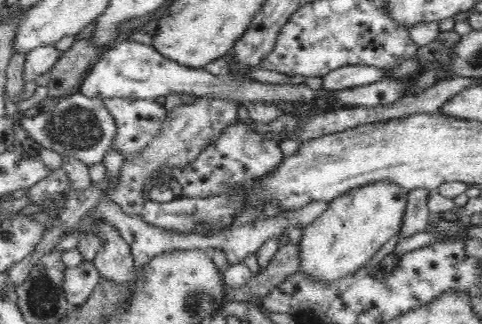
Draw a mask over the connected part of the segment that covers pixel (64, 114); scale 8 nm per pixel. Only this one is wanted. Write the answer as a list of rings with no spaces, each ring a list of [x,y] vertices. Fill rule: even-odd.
[[[77,91],[72,95],[62,96],[51,112],[22,117],[21,125],[43,148],[55,150],[62,156],[78,157],[78,160],[88,166],[103,160],[106,153],[112,149],[117,134],[114,117],[105,108],[103,100],[88,98]]]

